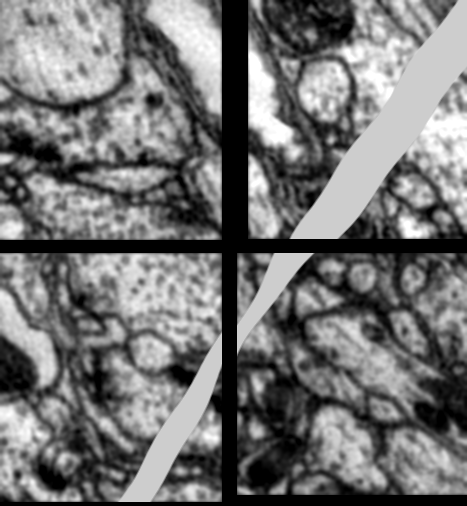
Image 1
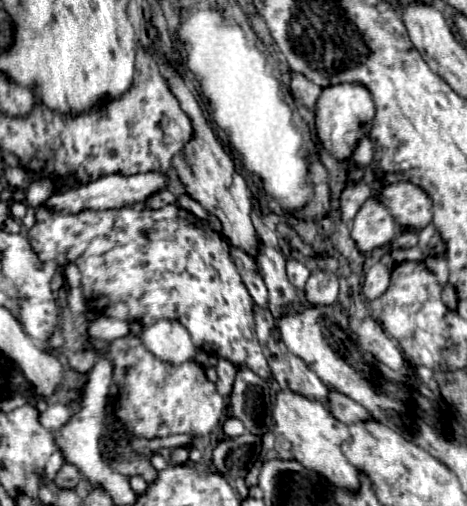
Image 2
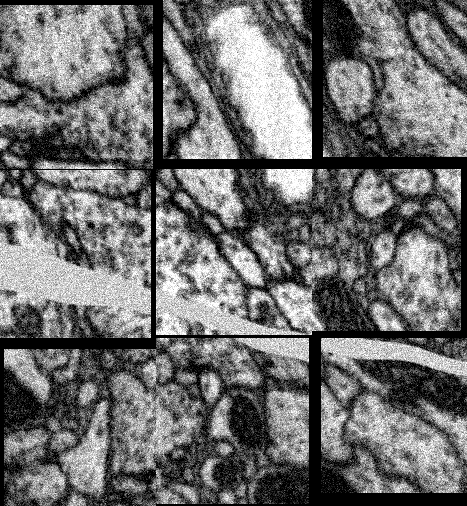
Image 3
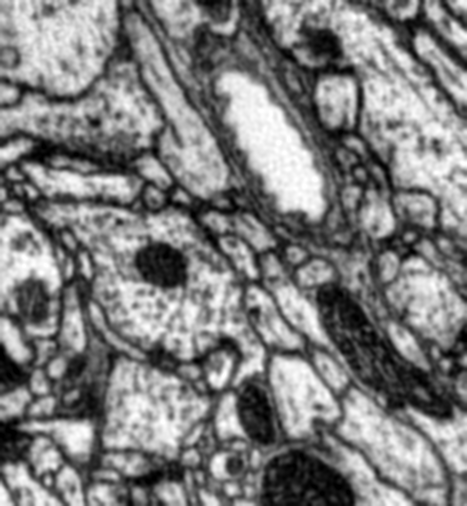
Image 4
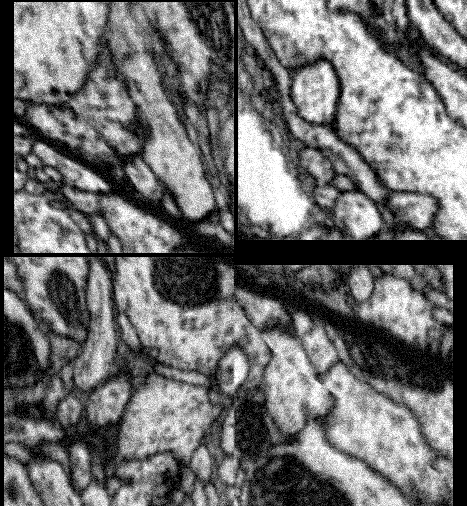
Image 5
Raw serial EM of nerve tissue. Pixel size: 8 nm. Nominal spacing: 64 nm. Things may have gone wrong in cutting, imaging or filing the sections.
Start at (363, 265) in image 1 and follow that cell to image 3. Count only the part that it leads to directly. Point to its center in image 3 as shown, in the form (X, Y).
(318, 263)

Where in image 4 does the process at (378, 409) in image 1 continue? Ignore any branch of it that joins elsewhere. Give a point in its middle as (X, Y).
(337, 378)

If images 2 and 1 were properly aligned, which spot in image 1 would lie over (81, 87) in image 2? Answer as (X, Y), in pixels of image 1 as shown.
(60, 79)

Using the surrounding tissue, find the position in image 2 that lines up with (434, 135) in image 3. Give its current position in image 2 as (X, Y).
(430, 158)

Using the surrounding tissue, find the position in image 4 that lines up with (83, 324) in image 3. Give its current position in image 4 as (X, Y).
(87, 303)

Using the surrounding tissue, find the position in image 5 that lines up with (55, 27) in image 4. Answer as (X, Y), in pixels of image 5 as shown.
(42, 38)

